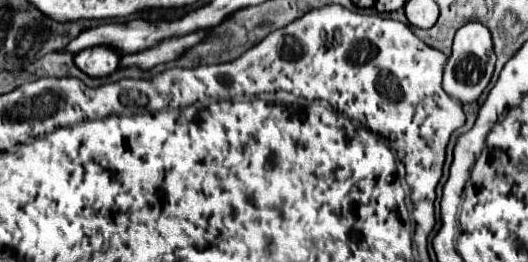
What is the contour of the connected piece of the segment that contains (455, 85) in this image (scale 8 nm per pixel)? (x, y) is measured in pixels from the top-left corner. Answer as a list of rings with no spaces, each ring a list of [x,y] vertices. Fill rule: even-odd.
[[[470,22],[470,24],[462,26],[456,32],[452,56],[448,58],[448,64],[446,64],[446,70],[444,70],[444,82],[442,82],[444,90],[462,104],[476,102],[480,98],[480,94],[486,90],[486,86],[492,78],[494,62],[496,62],[496,54],[494,54],[494,48],[492,48],[490,30],[480,22]]]

